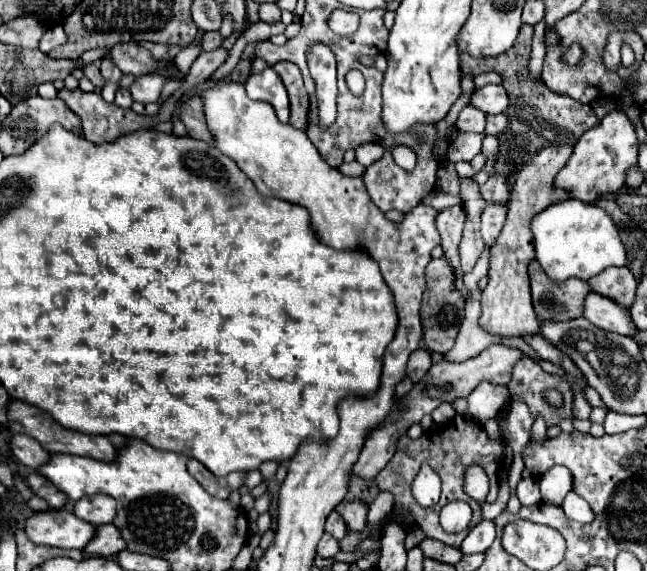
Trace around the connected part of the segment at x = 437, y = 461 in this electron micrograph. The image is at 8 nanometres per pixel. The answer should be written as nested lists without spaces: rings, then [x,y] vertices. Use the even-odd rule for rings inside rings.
[[[455,416],[449,424],[437,428],[437,430],[431,430],[429,434],[417,438],[415,442],[399,442],[399,444],[397,444],[397,452],[395,452],[395,456],[391,458],[387,470],[383,468],[383,470],[377,474],[375,480],[377,480],[377,484],[379,484],[379,490],[389,490],[389,492],[393,492],[395,504],[407,508],[407,510],[415,516],[415,522],[423,528],[423,532],[425,532],[429,538],[435,538],[435,540],[439,540],[439,542],[443,542],[443,544],[449,544],[449,546],[459,548],[461,542],[463,542],[463,538],[467,536],[467,532],[469,532],[477,522],[481,522],[481,506],[479,506],[473,498],[469,498],[469,496],[465,494],[465,490],[463,490],[463,474],[465,474],[465,468],[467,468],[469,464],[473,464],[473,462],[481,464],[481,466],[485,468],[489,480],[491,480],[491,488],[495,490],[495,488],[499,488],[499,476],[497,476],[497,472],[499,472],[499,462],[501,462],[501,458],[497,458],[497,456],[501,456],[501,454],[503,454],[501,444],[497,444],[497,442],[485,438],[485,432],[483,432],[481,428],[473,428],[473,422],[469,422],[467,418]],[[423,460],[439,474],[439,478],[441,478],[441,482],[443,482],[441,500],[439,500],[435,506],[431,506],[431,508],[423,508],[421,504],[417,504],[417,500],[415,500],[413,494],[411,494],[411,482],[413,482],[413,478],[417,476],[419,466],[421,466]],[[453,500],[463,500],[463,502],[467,502],[467,504],[471,506],[471,510],[473,510],[473,518],[471,518],[471,526],[469,526],[467,530],[457,532],[457,534],[447,534],[447,532],[441,528],[441,524],[439,524],[439,512],[441,512],[441,508],[443,508],[445,504],[449,504],[449,502],[453,502]]]

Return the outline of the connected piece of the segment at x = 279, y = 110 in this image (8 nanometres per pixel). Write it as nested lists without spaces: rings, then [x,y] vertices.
[[[265,68],[259,74],[253,74],[247,84],[245,84],[247,96],[251,100],[263,100],[269,102],[275,108],[275,114],[279,122],[287,124],[289,122],[289,110],[287,110],[287,90],[283,82],[279,82],[279,76],[275,74],[273,68]]]

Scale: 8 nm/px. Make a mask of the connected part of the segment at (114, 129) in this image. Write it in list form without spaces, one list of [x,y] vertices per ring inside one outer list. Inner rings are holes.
[[[59,90],[57,94],[79,118],[81,118],[81,124],[83,124],[83,136],[93,142],[93,144],[103,144],[103,142],[111,142],[115,138],[119,138],[121,134],[127,134],[127,132],[135,132],[135,130],[143,130],[143,128],[153,128],[155,124],[159,124],[159,118],[155,116],[139,116],[135,114],[133,110],[123,110],[115,104],[107,104],[99,94],[91,92],[91,94],[85,94],[81,90]]]

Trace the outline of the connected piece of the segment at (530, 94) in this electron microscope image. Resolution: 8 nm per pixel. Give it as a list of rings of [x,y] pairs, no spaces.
[[[523,24],[519,38],[507,54],[499,54],[499,58],[467,58],[461,54],[461,72],[465,74],[483,74],[483,72],[497,72],[503,78],[503,88],[509,96],[509,108],[505,110],[509,118],[509,128],[497,134],[499,140],[499,154],[495,158],[495,170],[491,176],[503,174],[509,178],[515,170],[525,166],[533,160],[541,148],[547,146],[575,146],[577,140],[593,126],[597,126],[597,116],[589,104],[581,104],[571,100],[567,94],[557,94],[549,90],[541,80],[531,78],[529,74],[529,56],[531,56],[531,40],[533,40],[533,26]]]

